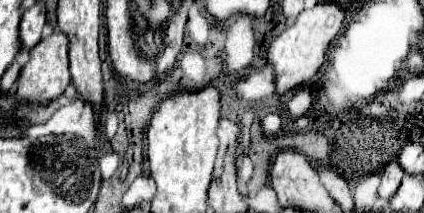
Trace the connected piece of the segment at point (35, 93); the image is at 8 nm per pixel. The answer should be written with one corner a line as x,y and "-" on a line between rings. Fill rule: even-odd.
55,30
51,36
43,38
29,52
29,62
25,64
25,68
19,74
17,96
27,100
27,102
49,102
49,100
61,96
65,92
65,88
69,86
69,80
71,80
67,52
69,52
69,38
67,38
67,34
61,34
59,30

